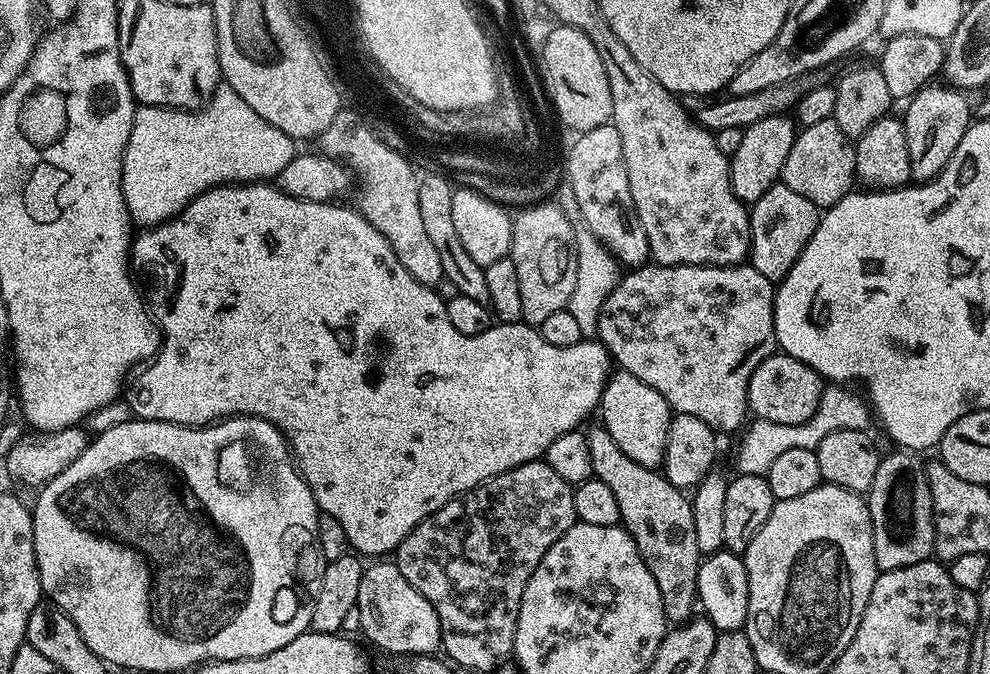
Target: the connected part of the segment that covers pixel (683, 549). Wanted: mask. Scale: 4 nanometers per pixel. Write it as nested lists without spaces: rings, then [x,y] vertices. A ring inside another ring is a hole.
[[[602,426],[587,429],[586,435],[590,442],[592,475],[595,479],[606,482],[606,486],[610,486],[610,491],[614,493],[614,499],[618,501],[620,524],[630,534],[634,546],[638,546],[638,554],[642,562],[646,562],[646,570],[650,570],[650,574],[654,574],[654,582],[658,582],[658,594],[662,594],[664,617],[672,626],[679,626],[684,621],[693,619],[695,612],[692,611],[697,611],[698,608],[696,579],[702,554],[698,550],[698,541],[694,535],[691,499],[681,489],[674,487],[664,477],[663,471],[642,466],[634,462],[634,458],[622,454],[622,450],[618,450],[618,442],[614,442],[614,438],[610,438],[610,434]]]

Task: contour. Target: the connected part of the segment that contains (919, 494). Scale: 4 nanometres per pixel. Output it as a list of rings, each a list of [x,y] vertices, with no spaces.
[[[892,450],[883,457],[878,466],[878,474],[874,474],[874,482],[868,487],[866,503],[870,522],[872,523],[872,537],[874,538],[874,558],[880,572],[902,570],[902,566],[914,566],[918,562],[929,559],[933,555],[934,542],[934,514],[932,513],[932,495],[928,486],[928,473],[925,465],[920,465],[919,455],[908,450]]]

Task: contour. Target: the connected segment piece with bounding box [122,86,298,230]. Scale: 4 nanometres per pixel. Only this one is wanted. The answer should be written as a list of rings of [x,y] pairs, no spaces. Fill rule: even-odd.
[[[227,86],[217,88],[209,103],[199,110],[159,108],[149,104],[137,107],[130,130],[130,142],[122,162],[122,190],[133,225],[147,230],[165,224],[206,190],[221,184],[268,182],[276,177],[298,154],[297,141],[291,140],[266,118],[258,118],[238,94]]]

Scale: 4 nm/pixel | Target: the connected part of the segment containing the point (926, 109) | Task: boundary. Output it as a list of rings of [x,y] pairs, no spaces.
[[[933,82],[918,90],[911,100],[907,101],[905,112],[902,112],[904,129],[906,130],[906,150],[910,150],[910,170],[912,180],[923,182],[932,180],[950,162],[950,154],[962,142],[962,134],[966,134],[968,125],[974,119],[974,113],[968,109],[968,100],[963,91],[951,86],[939,88]]]

